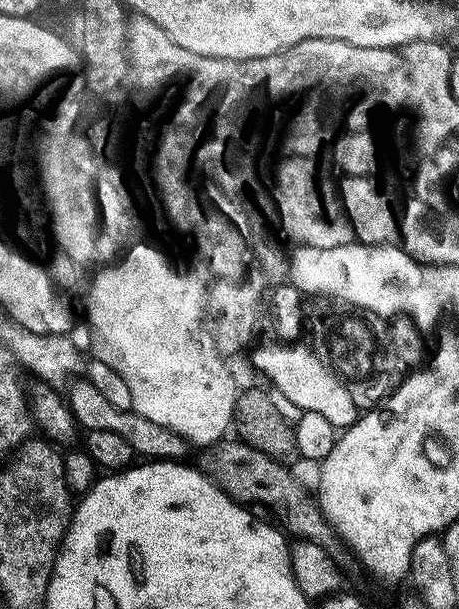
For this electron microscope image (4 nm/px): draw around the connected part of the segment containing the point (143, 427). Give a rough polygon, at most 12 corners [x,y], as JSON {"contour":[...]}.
{"contour":[[86,379],[70,386],[80,430],[119,435],[140,458],[183,463],[191,442],[117,411]]}

